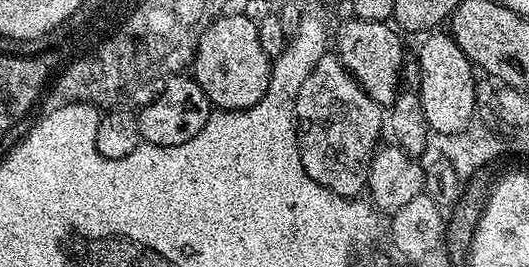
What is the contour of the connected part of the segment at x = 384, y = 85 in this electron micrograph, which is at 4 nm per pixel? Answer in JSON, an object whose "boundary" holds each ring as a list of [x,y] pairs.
{"boundary":[[[350,18],[339,31],[336,54],[370,98],[384,109],[390,108],[401,92],[403,43],[400,32],[388,22]]]}

